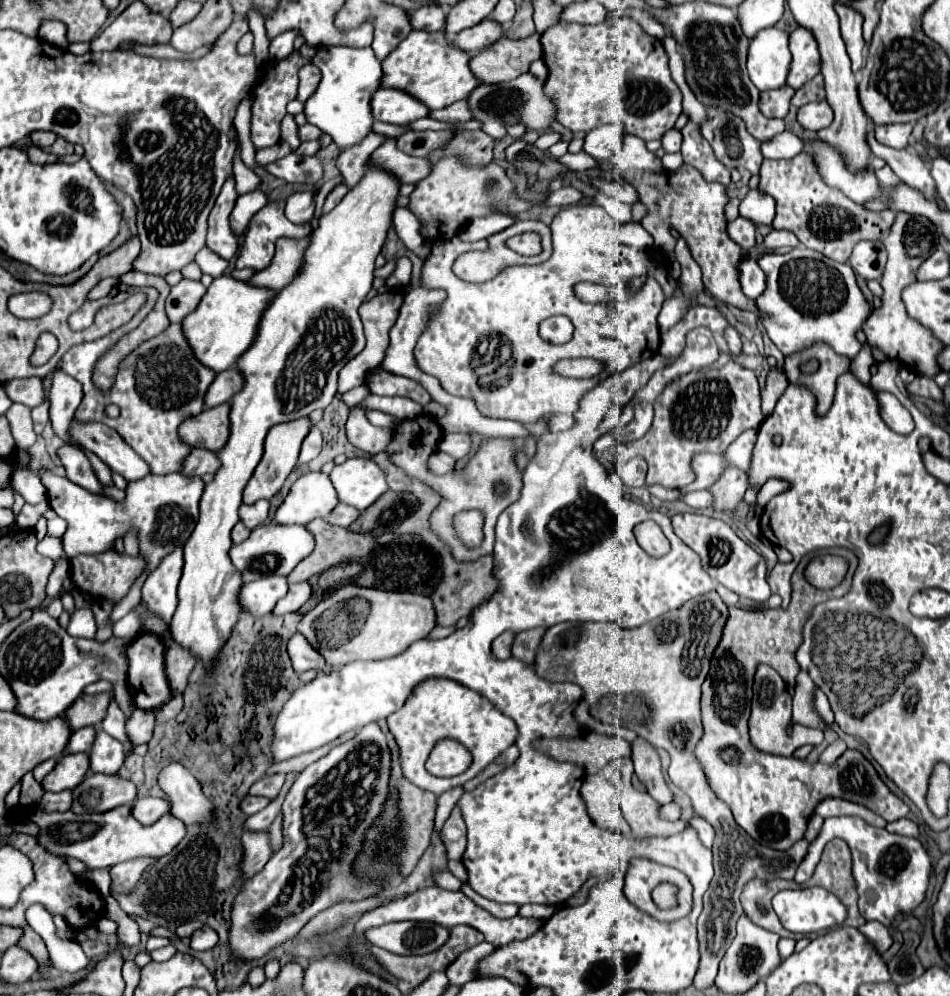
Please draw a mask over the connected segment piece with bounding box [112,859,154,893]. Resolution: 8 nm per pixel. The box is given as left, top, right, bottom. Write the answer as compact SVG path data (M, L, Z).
M134 859L134 861L116 865L112 871L114 885L124 885L124 893L130 893L138 885L142 871L152 863L154 863L154 859Z

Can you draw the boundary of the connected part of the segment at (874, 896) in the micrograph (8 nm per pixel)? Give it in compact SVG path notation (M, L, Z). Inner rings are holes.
M834 817L824 821L820 835L812 841L808 855L804 857L804 861L796 871L794 877L796 881L806 881L812 877L824 845L834 837L840 837L850 845L852 873L860 895L858 909L866 921L872 919L872 921L880 921L882 925L890 925L894 921L894 911L912 913L912 909L916 909L924 901L930 883L930 869L932 869L932 861L924 845L914 837L902 837L896 833L888 833L886 829L872 827L858 817Z

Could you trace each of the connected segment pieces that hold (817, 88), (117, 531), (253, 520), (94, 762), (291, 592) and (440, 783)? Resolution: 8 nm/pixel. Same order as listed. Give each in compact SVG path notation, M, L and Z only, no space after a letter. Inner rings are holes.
M816 75L812 81L808 81L804 87L800 87L796 91L796 95L792 97L792 105L794 107L802 107L802 105L806 105L810 101L822 101L824 97L826 97L824 81L822 81L820 75Z
M46 467L40 469L40 477L46 487L50 507L56 511L58 517L62 517L68 523L68 529L64 533L64 551L68 559L82 553L102 553L110 549L114 545L114 539L122 537L124 531L128 531L130 527L138 529L140 551L148 561L148 569L132 586L128 595L113 609L112 623L120 620L139 603L142 585L152 569L156 569L158 563L178 545L184 545L188 541L198 521L198 503L206 485L200 477L188 477L180 473L170 473L166 477L148 475L140 481L132 481L126 487L126 501L118 503L110 497L98 497L68 481L66 477L52 473Z
M256 501L254 505L242 505L240 507L240 521L248 529L256 529L258 525L262 525L268 519L268 511L270 511L268 501Z
M98 729L96 741L90 751L90 771L116 775L122 763L124 763L124 745L106 735L102 729Z
M302 581L302 583L294 583L290 585L288 589L288 595L282 597L276 607L274 607L274 613L276 615L284 615L284 613L290 613L290 611L298 611L312 595L312 589L310 589L310 583L308 581Z
M428 679L420 683L406 701L406 705L388 717L388 727L400 747L406 779L420 789L432 791L434 795L442 795L444 791L450 791L454 787L462 787L484 767L488 767L498 755L502 755L510 745L514 745L518 737L518 727L510 717L490 705L490 701L476 691L470 691L460 683L448 679ZM442 737L458 739L462 745L468 747L474 757L470 769L460 773L458 777L434 777L424 767L432 745Z

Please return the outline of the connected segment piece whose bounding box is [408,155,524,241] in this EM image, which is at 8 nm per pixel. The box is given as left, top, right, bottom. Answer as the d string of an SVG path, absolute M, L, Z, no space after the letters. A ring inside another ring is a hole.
M450 155L442 157L434 165L430 177L416 183L416 189L410 195L408 209L420 219L422 223L420 231L434 241L454 237L460 231L460 227L472 217L488 215L490 213L488 205L496 205L500 213L524 211L524 201L512 193L512 185L508 185L508 176L502 167L494 162L484 167L474 167L466 165L458 155ZM490 181L494 181L492 188L488 187Z

